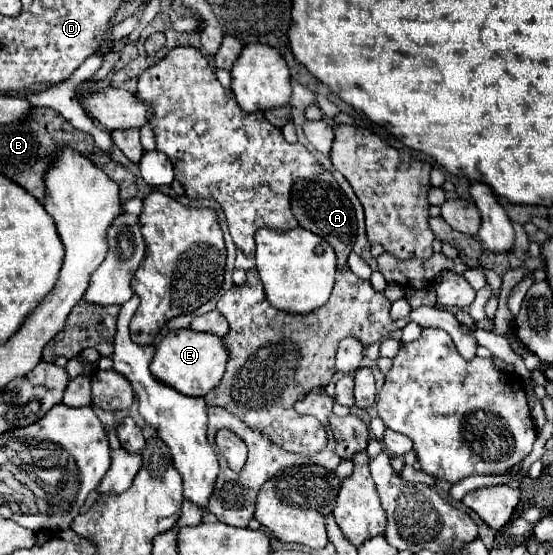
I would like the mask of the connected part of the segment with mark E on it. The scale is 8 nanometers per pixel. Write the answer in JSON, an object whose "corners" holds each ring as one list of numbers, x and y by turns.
{"corners":[[173,329,169,331,155,349,155,357,151,361,151,373,157,381,181,391,189,397,203,397,211,389,215,389,225,373,227,349,221,343,221,337,209,333,197,333,193,329]]}

